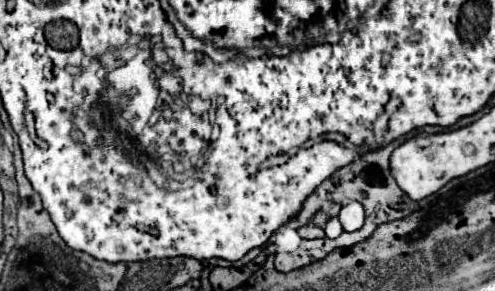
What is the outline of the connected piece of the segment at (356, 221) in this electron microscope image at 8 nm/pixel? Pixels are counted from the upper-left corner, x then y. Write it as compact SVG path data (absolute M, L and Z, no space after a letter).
M352 202L340 210L338 218L346 232L356 232L364 226L364 208L360 202Z

